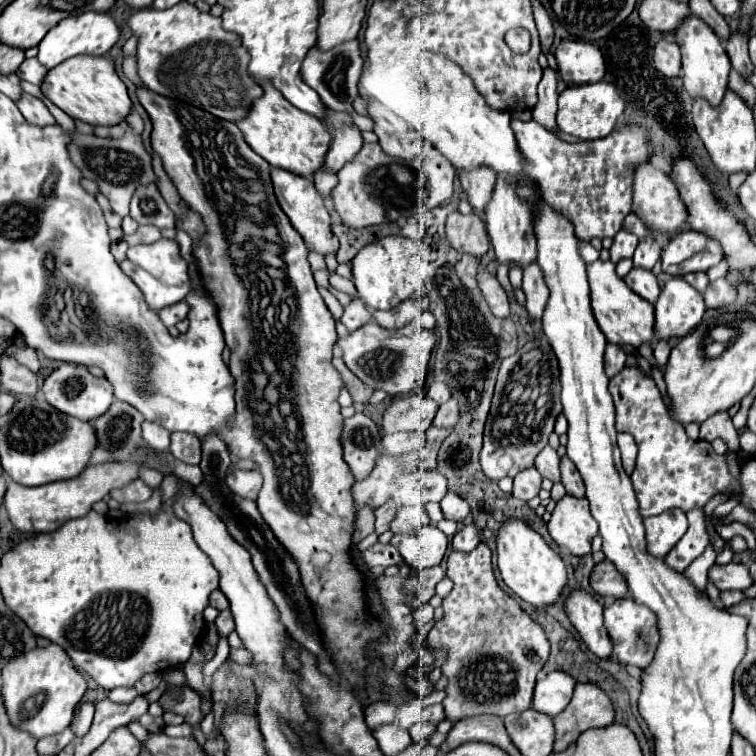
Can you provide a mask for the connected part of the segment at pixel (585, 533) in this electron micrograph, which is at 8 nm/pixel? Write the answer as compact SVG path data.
M566 495L552 511L548 533L552 541L570 555L588 555L592 551L592 537L598 535L598 523L590 515L588 501Z

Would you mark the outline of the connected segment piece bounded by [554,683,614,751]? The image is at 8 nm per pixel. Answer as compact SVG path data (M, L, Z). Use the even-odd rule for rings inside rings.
M578 683L568 707L554 717L554 751L572 745L578 735L592 727L606 727L614 721L610 697L592 683Z

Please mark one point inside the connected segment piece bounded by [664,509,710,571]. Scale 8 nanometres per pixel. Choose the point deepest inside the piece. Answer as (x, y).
(692, 545)

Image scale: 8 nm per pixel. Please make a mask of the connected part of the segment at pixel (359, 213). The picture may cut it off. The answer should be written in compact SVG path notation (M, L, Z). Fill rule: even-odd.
M364 143L362 151L352 161L348 161L342 171L338 171L340 181L330 191L330 199L344 225L362 229L396 221L398 217L414 217L422 209L430 211L448 203L452 199L454 175L454 165L450 165L450 161L430 145L424 145L416 159L402 161L386 155L378 143Z

